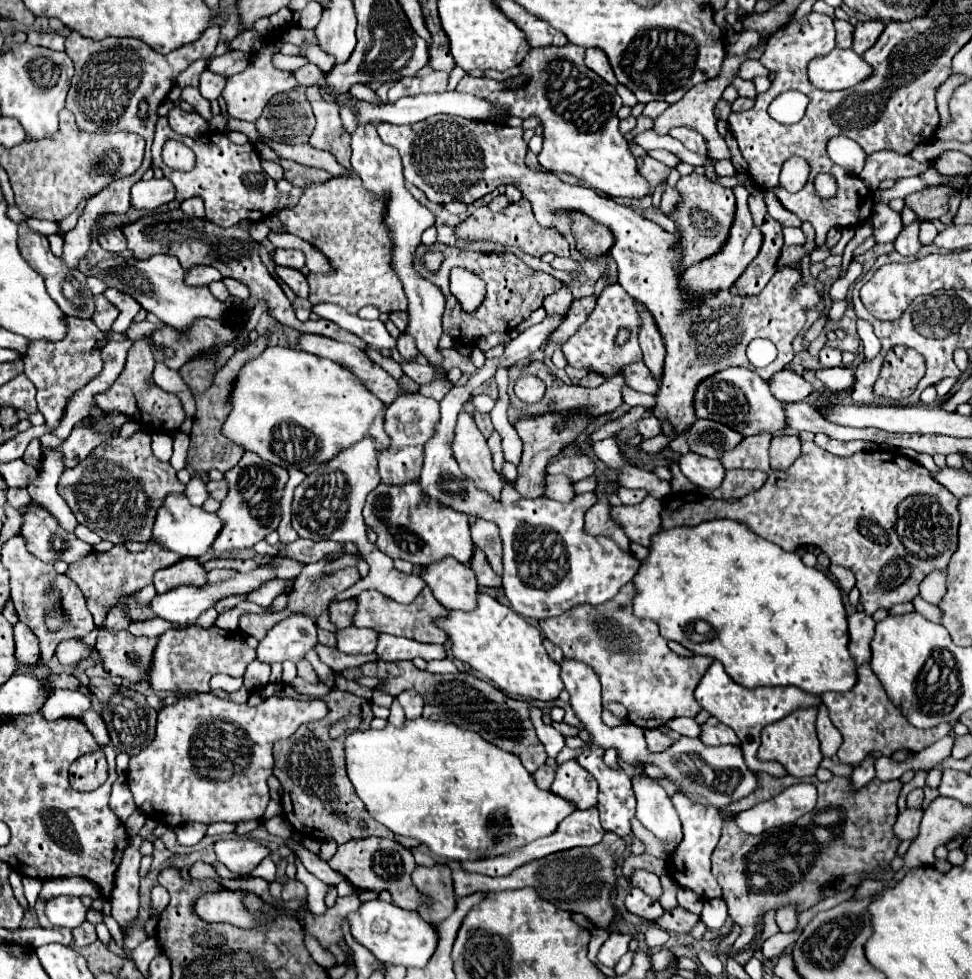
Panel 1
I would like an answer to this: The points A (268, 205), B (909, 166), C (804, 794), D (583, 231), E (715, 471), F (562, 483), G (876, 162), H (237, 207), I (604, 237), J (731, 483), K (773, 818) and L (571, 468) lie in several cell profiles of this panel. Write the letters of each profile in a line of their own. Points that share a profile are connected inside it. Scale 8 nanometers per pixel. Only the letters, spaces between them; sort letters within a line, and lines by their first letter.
A H
B G
C K
D I
E
F
J
L

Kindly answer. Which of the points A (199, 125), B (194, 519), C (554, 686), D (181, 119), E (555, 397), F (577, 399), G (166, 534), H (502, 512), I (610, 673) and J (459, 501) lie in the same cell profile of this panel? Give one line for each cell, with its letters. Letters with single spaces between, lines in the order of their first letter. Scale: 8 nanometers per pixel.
A D
B G
C
E F
H J
I

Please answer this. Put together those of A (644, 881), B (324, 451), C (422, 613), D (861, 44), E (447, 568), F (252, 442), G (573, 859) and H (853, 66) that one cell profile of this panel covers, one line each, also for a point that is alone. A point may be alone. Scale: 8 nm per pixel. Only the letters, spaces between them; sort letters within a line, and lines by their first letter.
A
B F
C
D
E
G
H

